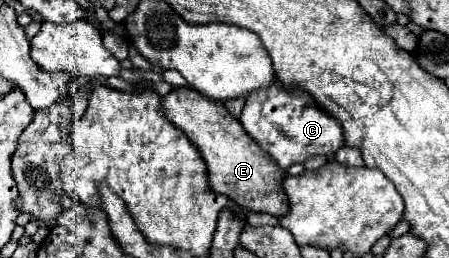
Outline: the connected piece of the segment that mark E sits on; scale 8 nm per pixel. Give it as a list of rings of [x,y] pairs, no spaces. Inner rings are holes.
[[[175,89],[163,97],[163,111],[167,119],[181,127],[201,151],[213,191],[227,195],[239,207],[269,213],[277,219],[289,211],[289,201],[285,199],[285,191],[281,187],[285,171],[281,171],[281,167],[277,167],[277,163],[273,163],[273,159],[269,159],[269,155],[265,155],[265,151],[261,151],[249,135],[245,135],[239,119],[229,115],[223,103],[205,99],[205,95],[193,89]]]

